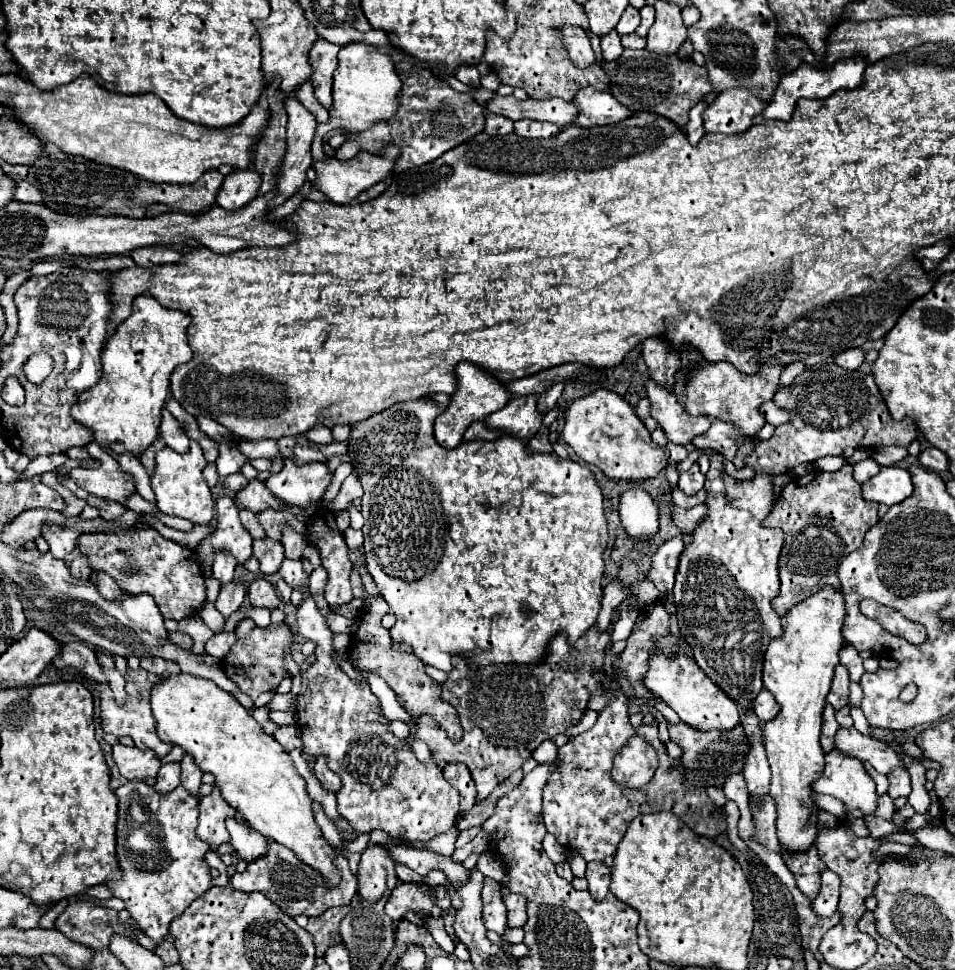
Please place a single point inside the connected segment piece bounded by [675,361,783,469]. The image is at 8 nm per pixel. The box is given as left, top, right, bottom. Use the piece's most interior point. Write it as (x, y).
(718, 390)

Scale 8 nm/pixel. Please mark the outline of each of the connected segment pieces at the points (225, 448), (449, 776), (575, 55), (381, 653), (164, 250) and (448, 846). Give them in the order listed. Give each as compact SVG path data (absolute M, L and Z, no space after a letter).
M221 443L219 451L221 453L219 453L219 459L217 459L215 465L217 465L217 475L221 479L225 479L227 475L239 471L247 463L247 457L243 453L239 453L235 447L229 447L229 445Z
M448 763L443 768L443 777L461 793L461 813L469 811L475 805L475 787L464 763Z
M561 27L561 41L565 43L567 51L569 51L569 59L577 65L577 67L587 67L595 61L593 57L593 49L589 43L589 37L583 29L579 27Z
M369 599L369 603L371 603L371 609L365 615L361 615L361 619L359 619L359 629L357 629L355 639L353 639L353 643L355 643L353 655L351 655L349 661L359 669L373 671L375 675L383 677L387 681L387 685L395 691L395 695L399 697L403 707L411 713L413 721L419 719L423 713L431 713L439 721L439 725L447 731L451 741L461 741L463 729L461 729L461 723L459 723L459 715L457 715L453 705L441 701L441 697L439 697L441 685L425 675L425 671L423 671L425 665L415 655L397 653L391 647L391 635L389 635L387 629L381 627L381 617L385 613L389 613L389 605L383 599Z
M153 245L145 249L133 249L131 259L141 265L141 267L153 267L153 265L167 265L167 263L177 263L181 259L179 251L173 251L169 247Z
M451 827L449 831L433 837L433 839L427 841L427 843L413 843L413 845L415 845L415 847L433 847L433 851L439 851L439 853L443 853L443 855L453 855L457 837L459 837L459 829L457 829L457 827Z

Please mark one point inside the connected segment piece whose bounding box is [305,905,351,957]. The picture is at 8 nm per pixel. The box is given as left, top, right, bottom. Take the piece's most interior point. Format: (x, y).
(320, 928)

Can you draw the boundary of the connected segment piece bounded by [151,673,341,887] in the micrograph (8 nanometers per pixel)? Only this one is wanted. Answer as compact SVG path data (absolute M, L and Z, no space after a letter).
M179 673L179 675L171 675L169 679L157 683L157 687L153 687L151 709L153 709L155 721L157 721L157 735L163 741L169 741L169 743L179 745L185 751L189 751L201 771L215 775L215 783L219 785L223 799L233 809L237 809L237 813L241 813L253 829L257 829L265 837L271 837L277 843L291 849L301 863L313 867L315 871L319 871L323 875L327 887L339 885L341 873L333 865L335 849L325 841L319 825L315 823L313 809L311 809L311 797L307 795L303 777L297 773L289 753L285 753L281 749L281 745L259 727L259 723L251 717L251 713L241 703L237 703L231 693L219 689L209 679Z

